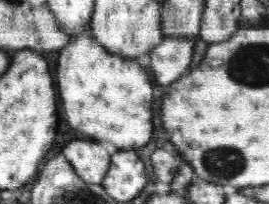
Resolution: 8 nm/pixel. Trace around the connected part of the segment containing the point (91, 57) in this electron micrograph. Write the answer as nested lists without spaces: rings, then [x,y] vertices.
[[[70,35],[70,42],[58,57],[56,81],[66,121],[72,129],[80,131],[88,140],[108,141],[120,149],[142,148],[152,137],[152,83],[146,70],[135,59],[125,59],[104,49],[95,39],[88,35]]]

